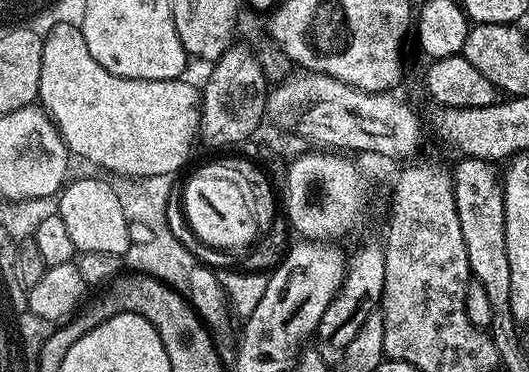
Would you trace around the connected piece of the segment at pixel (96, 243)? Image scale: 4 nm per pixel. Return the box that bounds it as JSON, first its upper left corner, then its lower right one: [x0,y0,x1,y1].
[58,177,133,255]

